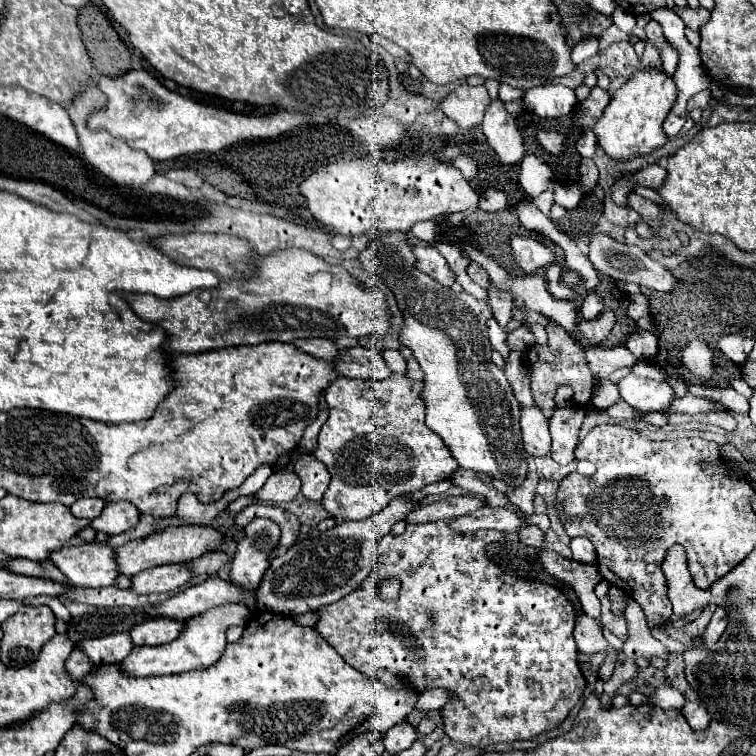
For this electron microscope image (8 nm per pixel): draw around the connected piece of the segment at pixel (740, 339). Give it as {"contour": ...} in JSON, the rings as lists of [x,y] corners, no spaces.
{"contour":[[[726,334],[718,340],[718,348],[726,354],[732,362],[744,362],[746,354],[752,350],[752,338],[742,334]]]}

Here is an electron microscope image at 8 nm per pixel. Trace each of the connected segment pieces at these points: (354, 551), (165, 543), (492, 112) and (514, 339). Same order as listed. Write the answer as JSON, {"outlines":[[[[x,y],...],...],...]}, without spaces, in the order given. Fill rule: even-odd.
{"outlines":[[[[396,496],[384,512],[364,522],[342,522],[326,532],[314,532],[296,540],[294,546],[270,562],[270,568],[258,588],[258,606],[274,614],[298,616],[344,598],[372,574],[378,562],[378,542],[396,522],[404,520],[414,506],[412,498]]],[[[190,526],[190,528],[168,528],[162,534],[154,534],[148,538],[132,540],[120,548],[114,548],[114,560],[116,560],[116,572],[122,576],[134,576],[146,568],[162,566],[162,564],[180,564],[192,558],[202,556],[204,552],[218,550],[222,544],[222,536],[212,526]]],[[[500,100],[490,102],[490,106],[486,108],[482,132],[488,140],[488,146],[496,152],[500,164],[512,166],[522,160],[524,156],[522,134],[518,132],[514,118],[506,112]]],[[[526,326],[510,332],[508,338],[506,338],[506,344],[508,344],[510,352],[514,352],[514,350],[526,350],[526,348],[528,348],[530,344],[534,344],[534,342],[536,342],[536,338],[534,338],[534,334],[530,332],[530,328],[526,328]]]]}

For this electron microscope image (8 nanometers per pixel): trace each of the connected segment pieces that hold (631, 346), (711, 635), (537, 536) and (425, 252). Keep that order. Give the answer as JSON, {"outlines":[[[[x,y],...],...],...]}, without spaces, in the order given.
{"outlines":[[[[638,330],[628,336],[626,348],[632,352],[632,356],[636,356],[636,360],[642,360],[642,362],[652,360],[658,352],[658,338],[652,336],[650,332]]],[[[722,606],[717,608],[706,628],[706,632],[704,632],[704,644],[706,646],[712,646],[714,642],[717,642],[727,627],[728,619],[724,609],[726,608]]],[[[520,528],[518,536],[520,536],[520,542],[524,542],[526,546],[532,546],[532,548],[544,546],[544,532],[540,532],[540,528]]],[[[416,246],[412,248],[416,260],[418,260],[418,270],[432,276],[438,284],[444,284],[450,288],[456,282],[456,274],[450,270],[448,262],[438,254],[434,246]]]]}

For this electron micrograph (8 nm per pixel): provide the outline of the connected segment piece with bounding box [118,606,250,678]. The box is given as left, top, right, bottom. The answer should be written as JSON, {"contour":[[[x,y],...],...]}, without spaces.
{"contour":[[[220,606],[212,608],[212,612],[204,612],[200,616],[184,620],[184,628],[180,636],[164,646],[156,648],[138,648],[138,652],[130,652],[122,662],[118,662],[120,672],[126,676],[162,676],[162,674],[180,674],[196,668],[204,668],[214,664],[226,646],[226,628],[228,626],[242,626],[250,618],[250,610],[242,606]]]}

